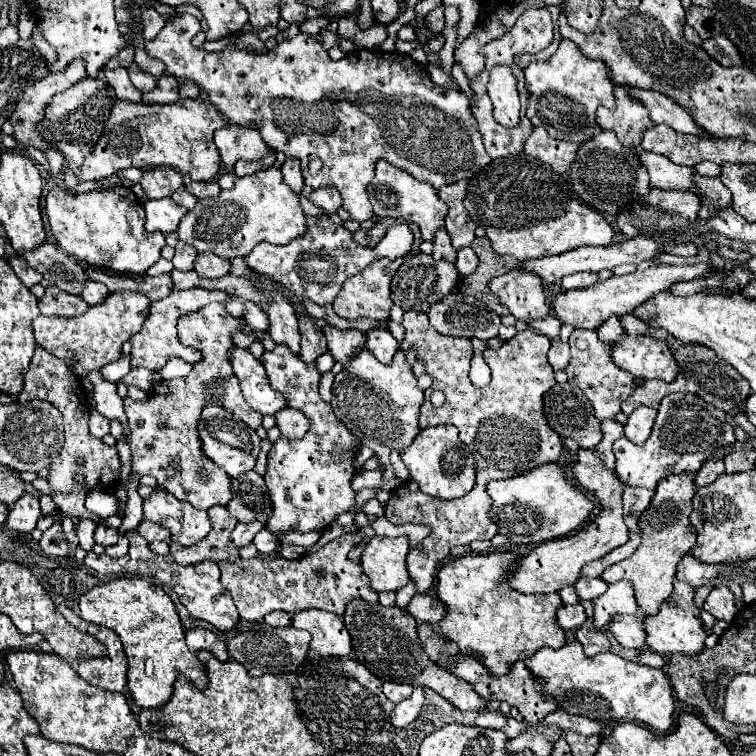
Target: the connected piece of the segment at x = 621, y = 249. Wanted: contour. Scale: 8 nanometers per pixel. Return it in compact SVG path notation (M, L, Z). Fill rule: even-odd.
M636 236L630 238L626 242L620 244L612 244L612 246L582 246L578 250L570 250L566 254L560 256L550 256L550 258L536 258L536 260L526 260L526 262L518 262L514 268L522 270L522 272L532 272L536 276L540 276L544 282L558 282L568 274L578 274L578 272L600 272L604 268L612 270L620 264L640 264L644 260L656 258L662 254L660 250L660 242L652 240L652 238L644 238L644 236Z

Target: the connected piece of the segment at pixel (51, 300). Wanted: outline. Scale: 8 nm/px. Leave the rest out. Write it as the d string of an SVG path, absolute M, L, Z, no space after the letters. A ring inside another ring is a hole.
M48 286L46 294L40 298L40 312L46 316L82 316L88 304L80 296L72 296L58 286Z

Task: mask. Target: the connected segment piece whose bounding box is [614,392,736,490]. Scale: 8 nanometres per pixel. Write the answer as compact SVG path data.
M676 392L660 402L656 424L652 428L650 438L644 444L636 446L626 438L618 438L614 442L616 474L624 484L654 490L660 478L668 474L696 474L702 462L706 462L708 458L708 448L722 448L734 444L734 440L734 430L726 422L724 412L700 400L700 396L696 394Z

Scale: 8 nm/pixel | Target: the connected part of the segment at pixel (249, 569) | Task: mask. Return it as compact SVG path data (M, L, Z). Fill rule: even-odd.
M354 530L354 532L344 532L340 538L328 542L318 552L300 556L296 560L286 560L278 556L272 562L264 562L260 558L252 558L252 560L238 558L232 564L218 562L222 572L220 582L232 594L242 620L262 622L262 618L274 610L296 614L308 608L328 610L342 616L346 604L354 598L378 602L378 594L370 588L370 578L366 578L362 566L350 562L348 558L348 552L354 548L354 544L360 544L362 540L364 534ZM316 570L322 570L322 576L316 576Z

